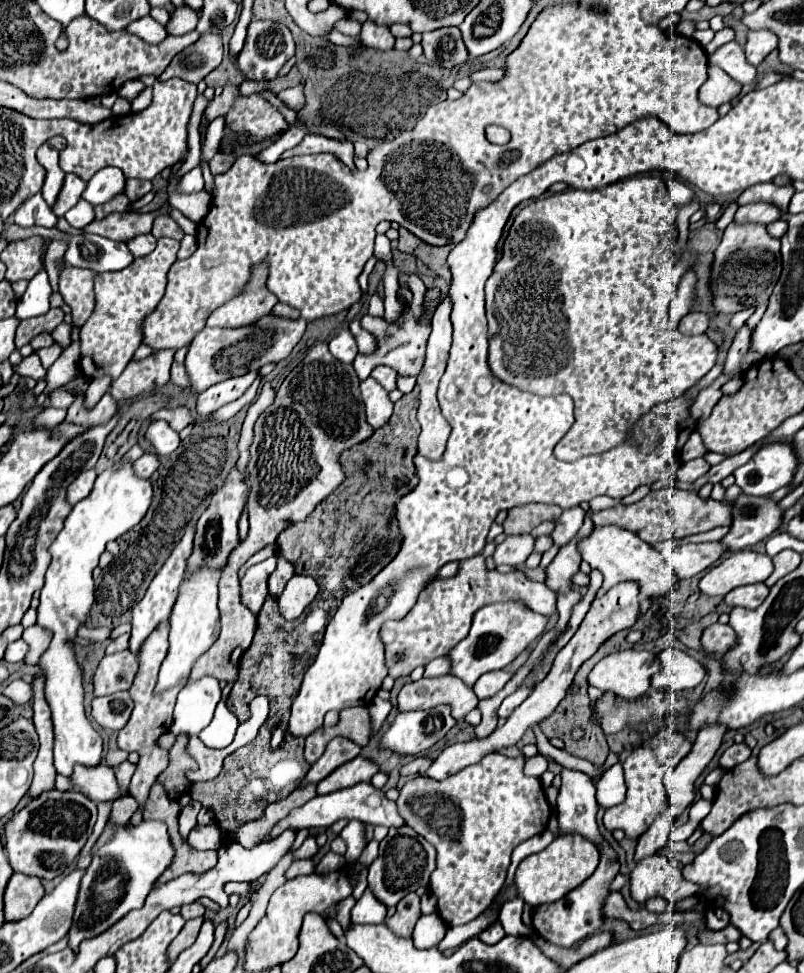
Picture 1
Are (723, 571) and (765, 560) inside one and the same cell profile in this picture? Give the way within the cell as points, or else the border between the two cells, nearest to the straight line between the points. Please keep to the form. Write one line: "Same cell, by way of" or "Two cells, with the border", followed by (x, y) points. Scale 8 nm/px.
Same cell, by way of (739, 573)

